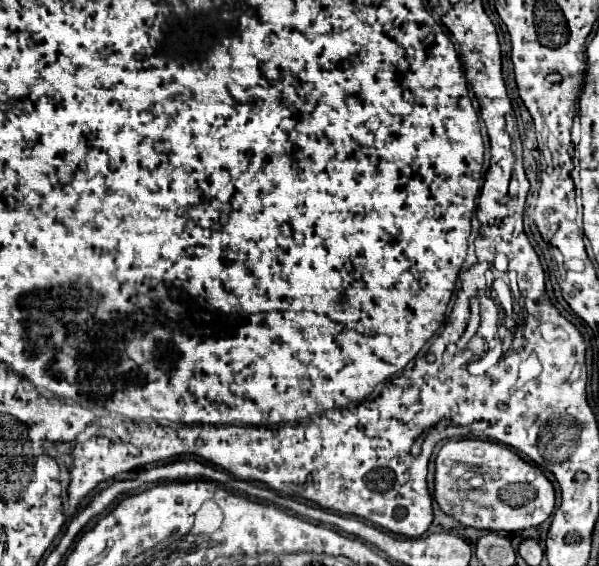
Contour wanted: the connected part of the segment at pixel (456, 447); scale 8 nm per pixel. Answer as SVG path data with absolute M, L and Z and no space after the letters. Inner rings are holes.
M488 439L448 441L436 457L434 497L444 513L466 527L520 531L542 525L554 511L556 493L550 479L510 447Z

